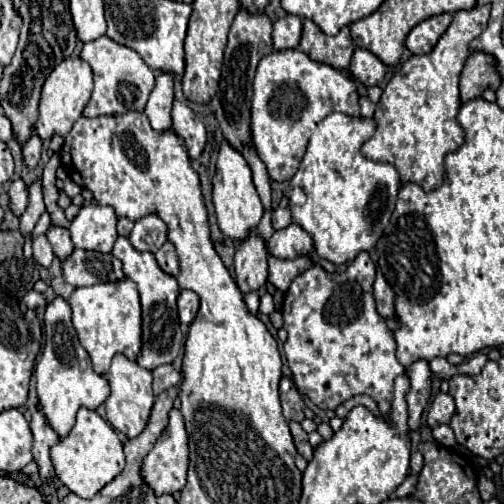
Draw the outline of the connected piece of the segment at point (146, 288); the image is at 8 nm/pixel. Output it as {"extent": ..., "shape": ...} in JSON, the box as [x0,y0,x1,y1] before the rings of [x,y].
{"extent":[111,236,183,370],"shape":[[[119,236],[115,242],[115,248],[111,252],[115,258],[123,262],[123,272],[129,280],[137,284],[139,296],[141,296],[141,310],[143,310],[143,350],[139,356],[139,366],[153,370],[161,364],[171,364],[183,344],[183,332],[179,328],[179,316],[177,316],[177,296],[179,296],[179,284],[173,276],[167,276],[155,256],[151,252],[139,252],[133,248],[129,238]]]}

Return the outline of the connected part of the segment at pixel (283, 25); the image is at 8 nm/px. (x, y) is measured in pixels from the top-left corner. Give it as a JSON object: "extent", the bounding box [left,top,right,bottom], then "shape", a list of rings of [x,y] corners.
{"extent":[273,16,303,52],"shape":[[[299,16],[279,18],[273,24],[273,48],[277,52],[297,48],[301,40],[301,28],[303,28],[303,22]]]}

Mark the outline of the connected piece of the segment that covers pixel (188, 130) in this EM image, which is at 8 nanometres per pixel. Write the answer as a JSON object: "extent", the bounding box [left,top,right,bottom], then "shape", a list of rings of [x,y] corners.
{"extent":[173,100,205,158],"shape":[[[175,100],[173,104],[173,132],[185,142],[189,158],[197,158],[205,148],[205,126],[199,116],[185,104]]]}

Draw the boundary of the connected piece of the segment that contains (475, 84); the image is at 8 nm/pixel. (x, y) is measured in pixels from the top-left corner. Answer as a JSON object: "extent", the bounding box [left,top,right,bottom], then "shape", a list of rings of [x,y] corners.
{"extent":[461,52,503,100],"shape":[[[471,52],[465,68],[461,72],[461,100],[473,100],[483,94],[483,90],[491,88],[497,90],[503,78],[497,72],[497,62],[491,54],[485,52]]]}

